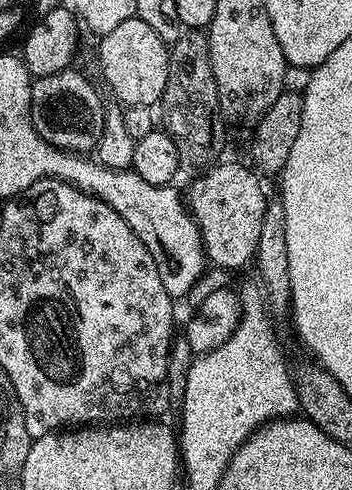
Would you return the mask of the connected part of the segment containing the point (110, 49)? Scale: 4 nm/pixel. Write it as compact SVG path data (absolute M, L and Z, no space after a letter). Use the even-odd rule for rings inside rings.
M134 18L117 25L117 29L98 40L99 71L107 87L116 95L124 108L154 108L165 93L165 81L169 77L169 47L145 25L145 21Z

